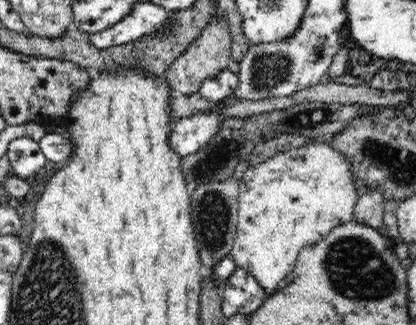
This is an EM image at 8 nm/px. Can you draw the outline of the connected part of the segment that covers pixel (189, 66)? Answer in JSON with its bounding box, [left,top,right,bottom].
[163,16,232,95]

